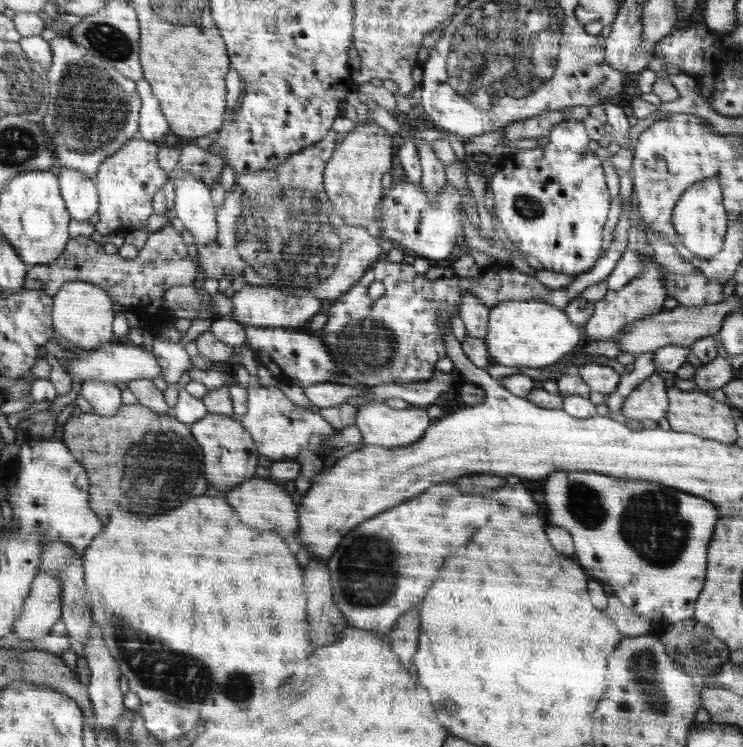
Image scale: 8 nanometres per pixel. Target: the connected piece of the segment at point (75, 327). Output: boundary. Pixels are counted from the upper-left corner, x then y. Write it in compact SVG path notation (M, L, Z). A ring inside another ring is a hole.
M84 281L66 282L53 296L54 298L54 330L58 336L66 338L82 349L93 349L102 343L112 340L112 298L108 292Z

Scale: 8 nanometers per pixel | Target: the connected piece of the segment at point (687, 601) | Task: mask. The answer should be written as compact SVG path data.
M564 470L547 477L544 502L550 524L570 532L577 561L586 566L589 577L610 584L613 594L634 613L663 625L693 618L696 597L706 580L708 545L716 526L717 508L712 502L662 483Z

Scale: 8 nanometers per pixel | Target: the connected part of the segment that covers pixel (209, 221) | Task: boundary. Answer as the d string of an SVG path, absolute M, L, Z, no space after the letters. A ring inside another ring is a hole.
M171 170L168 178L175 183L176 218L194 237L195 245L204 247L216 241L218 235L217 211L211 200L211 190L192 174Z

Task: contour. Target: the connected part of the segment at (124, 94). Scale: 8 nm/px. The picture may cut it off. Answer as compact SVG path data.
M57 36L49 40L52 62L47 68L47 79L50 86L50 104L41 124L46 126L53 143L54 154L58 154L56 172L72 170L88 175L94 180L105 163L106 157L112 157L126 142L138 139L141 133L141 97L136 92L134 79L126 78L105 59L96 58L72 38Z

